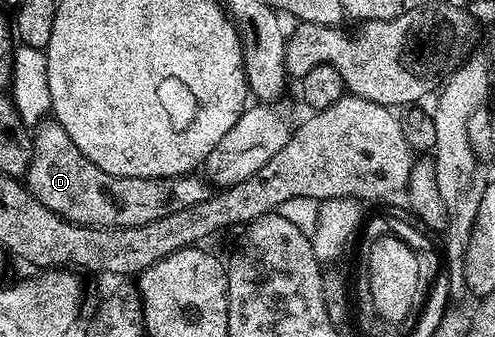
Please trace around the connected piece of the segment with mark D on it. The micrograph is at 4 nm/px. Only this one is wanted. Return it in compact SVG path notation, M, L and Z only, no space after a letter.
M46 118L41 123L34 140L33 159L24 169L24 185L61 220L81 224L83 228L131 228L144 226L144 222L156 222L156 218L164 218L164 214L174 211L176 201L170 197L170 188L166 185L169 183L165 179L108 174L108 170L100 170L96 162L80 151L57 120Z

